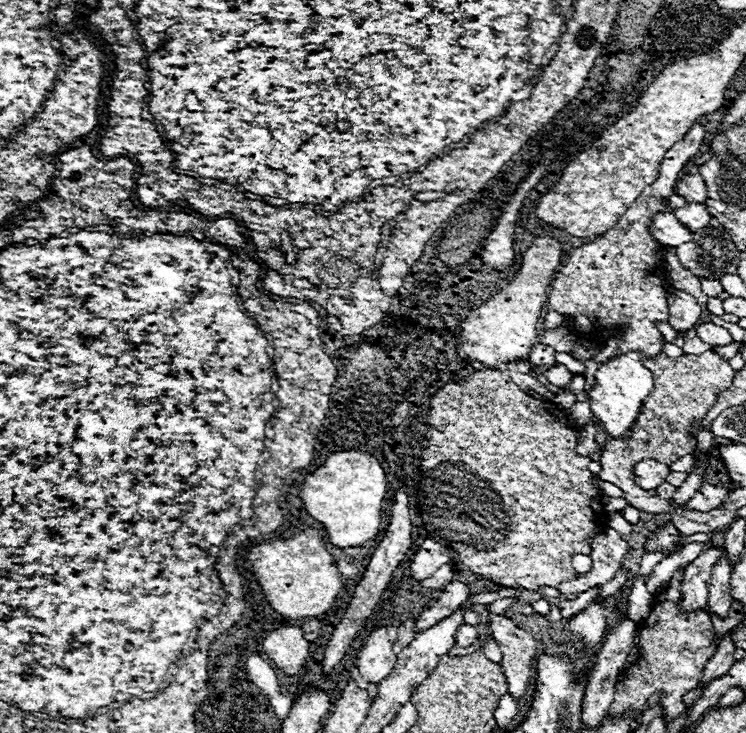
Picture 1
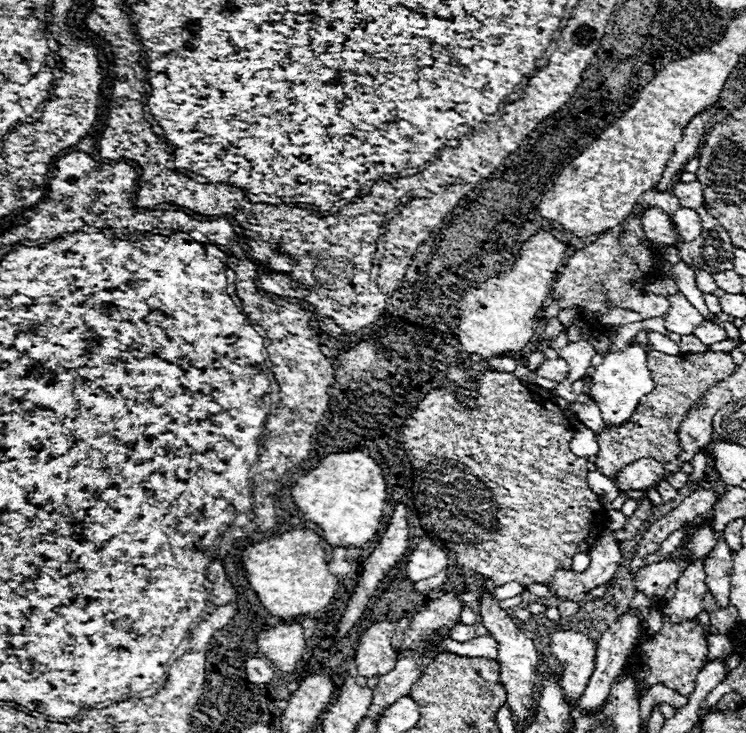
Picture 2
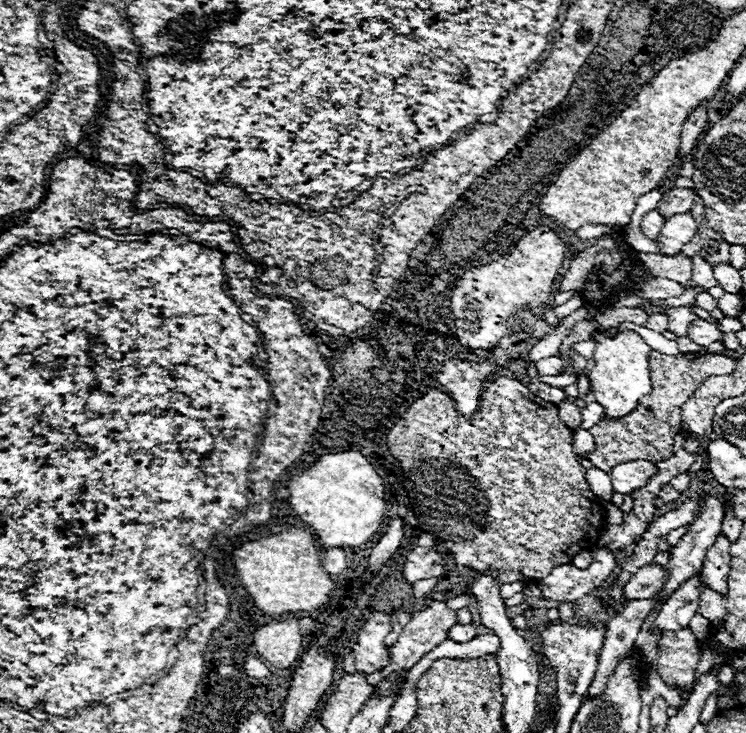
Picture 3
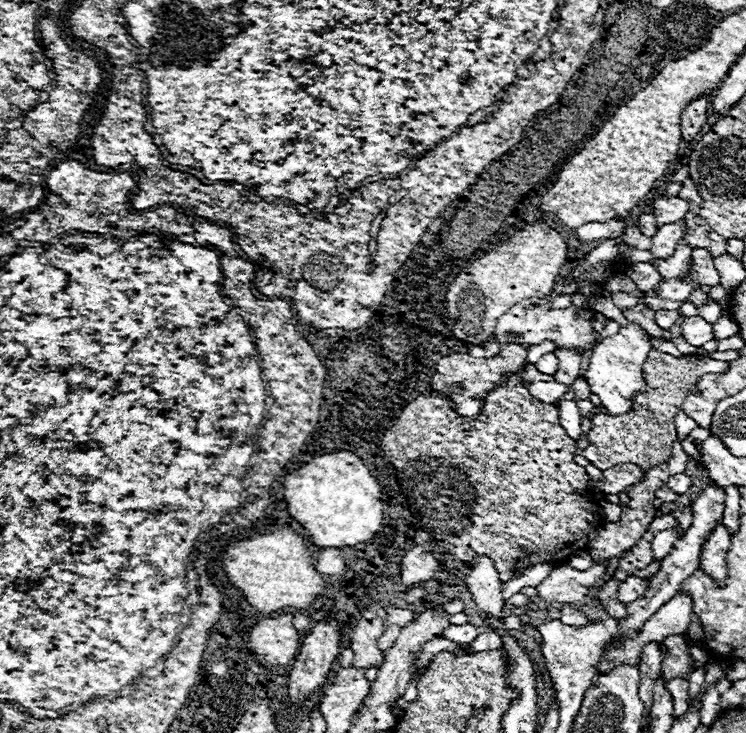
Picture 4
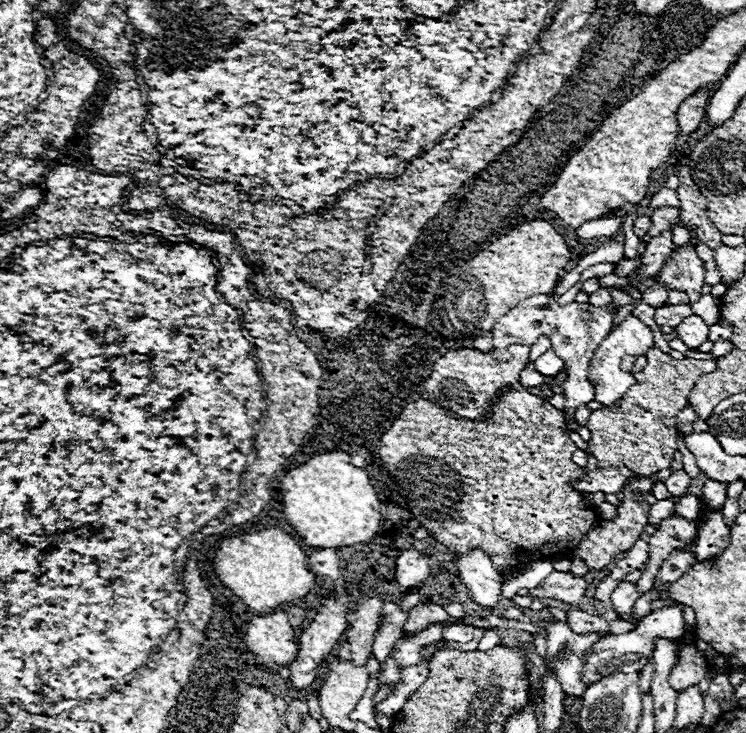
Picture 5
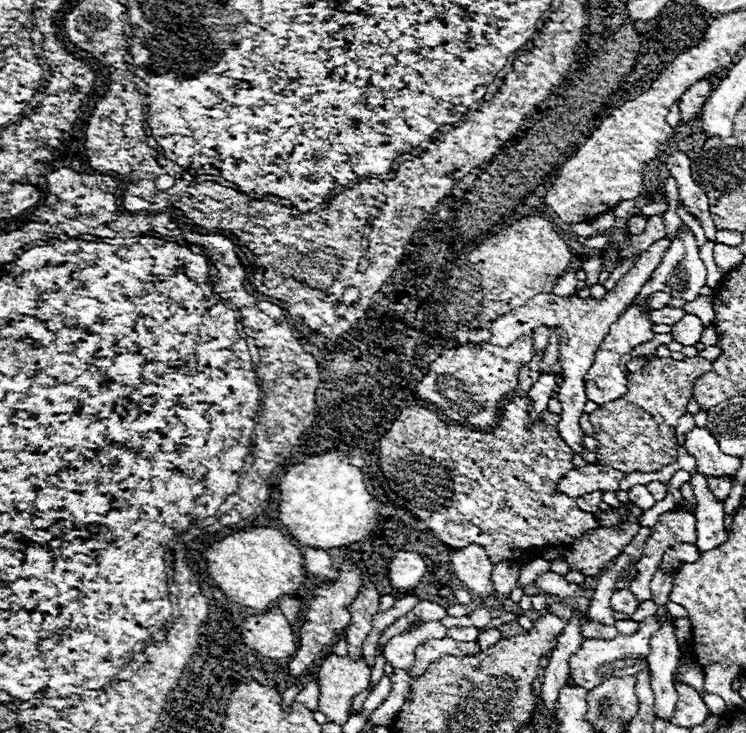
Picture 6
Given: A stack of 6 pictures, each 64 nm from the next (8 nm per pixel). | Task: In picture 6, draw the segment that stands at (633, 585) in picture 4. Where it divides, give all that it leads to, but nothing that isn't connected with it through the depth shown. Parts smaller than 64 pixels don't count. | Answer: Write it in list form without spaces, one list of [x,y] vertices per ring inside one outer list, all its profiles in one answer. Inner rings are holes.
[[[624,588],[624,590],[618,590],[612,594],[612,600],[610,600],[610,608],[614,612],[624,612],[624,614],[630,614],[630,612],[636,612],[636,600],[634,600],[634,594]]]

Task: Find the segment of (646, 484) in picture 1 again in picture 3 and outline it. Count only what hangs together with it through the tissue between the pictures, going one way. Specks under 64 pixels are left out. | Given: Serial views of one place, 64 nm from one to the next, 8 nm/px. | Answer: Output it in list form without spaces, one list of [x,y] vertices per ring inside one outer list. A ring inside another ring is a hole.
[[[626,462],[626,464],[614,466],[608,472],[608,476],[612,480],[614,492],[632,494],[636,488],[644,486],[654,472],[656,472],[656,466],[652,462]]]

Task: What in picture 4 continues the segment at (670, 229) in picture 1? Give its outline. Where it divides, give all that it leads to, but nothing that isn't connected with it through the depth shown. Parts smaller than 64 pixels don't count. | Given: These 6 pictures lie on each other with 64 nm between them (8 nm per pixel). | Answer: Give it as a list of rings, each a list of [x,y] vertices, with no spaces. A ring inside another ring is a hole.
[[[650,212],[650,214],[642,214],[642,216],[638,218],[638,230],[640,230],[644,236],[648,236],[648,238],[652,238],[652,236],[656,234],[656,218],[654,218],[652,212]]]

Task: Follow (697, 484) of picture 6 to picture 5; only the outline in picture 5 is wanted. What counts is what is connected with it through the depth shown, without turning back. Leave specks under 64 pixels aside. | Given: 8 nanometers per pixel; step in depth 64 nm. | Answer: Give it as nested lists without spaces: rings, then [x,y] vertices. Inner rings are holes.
[[[706,510],[698,520],[698,538],[696,538],[696,558],[708,560],[720,554],[730,540],[730,528],[724,522],[722,510]]]

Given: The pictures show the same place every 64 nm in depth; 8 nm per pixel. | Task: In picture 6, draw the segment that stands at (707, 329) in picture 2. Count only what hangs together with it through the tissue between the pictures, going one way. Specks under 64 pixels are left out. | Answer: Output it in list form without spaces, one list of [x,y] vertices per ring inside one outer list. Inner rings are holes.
[[[686,314],[680,322],[672,324],[672,336],[676,342],[680,342],[682,346],[696,346],[700,342],[700,332],[704,330],[702,322],[692,316],[692,314]]]

